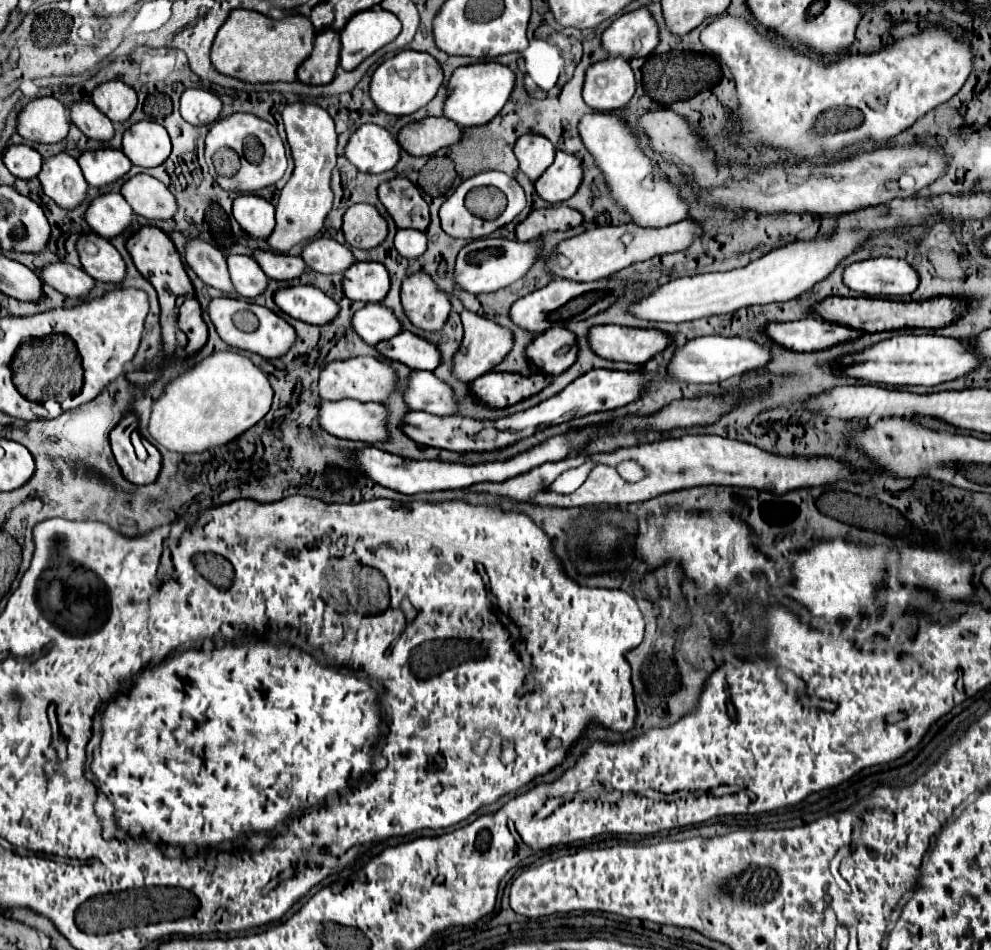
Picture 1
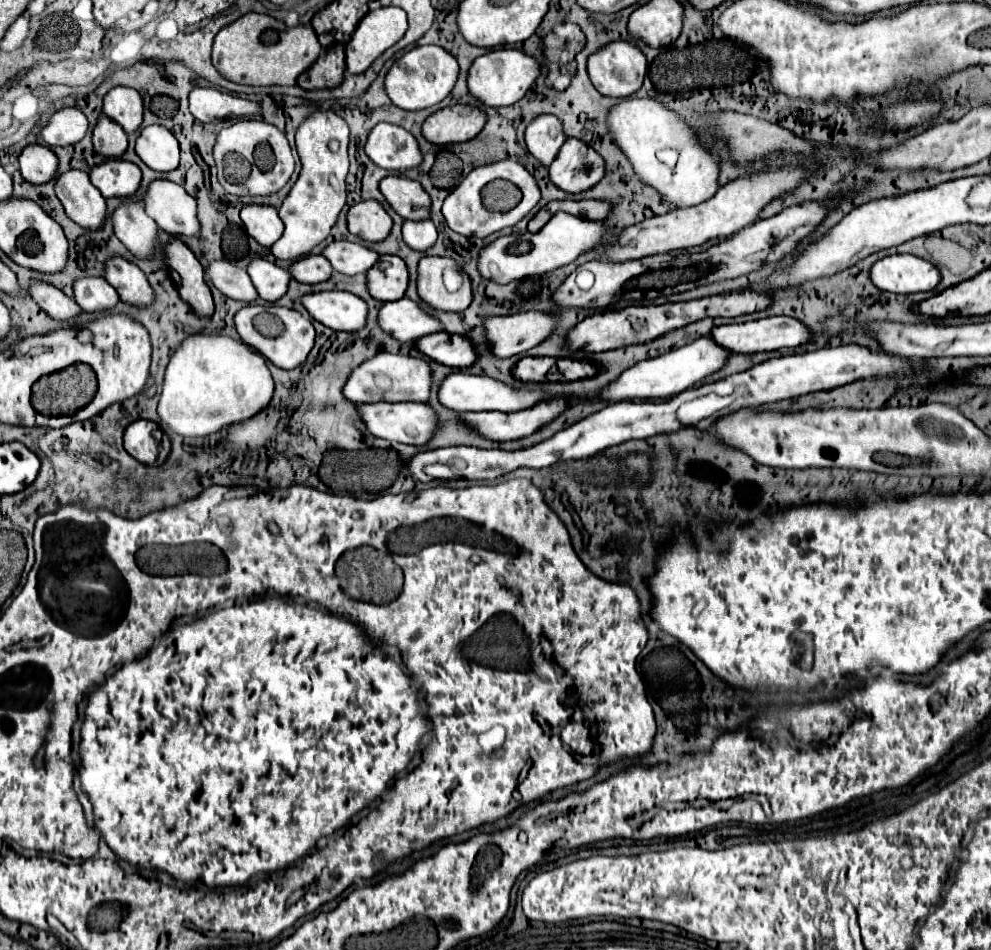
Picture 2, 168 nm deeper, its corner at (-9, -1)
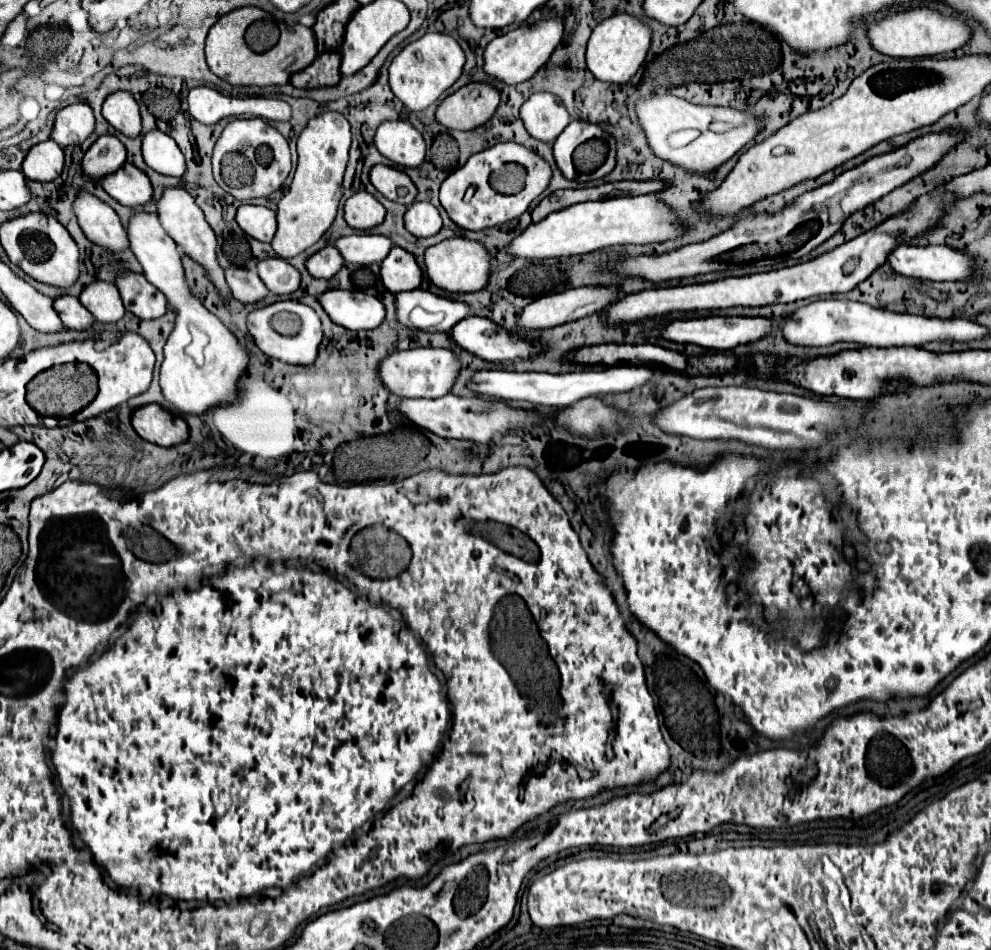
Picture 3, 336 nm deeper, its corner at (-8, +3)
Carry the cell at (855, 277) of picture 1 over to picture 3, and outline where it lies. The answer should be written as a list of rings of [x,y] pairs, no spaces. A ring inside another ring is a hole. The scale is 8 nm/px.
[[[900,244],[886,260],[890,268],[914,280],[964,280],[974,270],[974,262],[964,252],[948,246],[906,246]]]

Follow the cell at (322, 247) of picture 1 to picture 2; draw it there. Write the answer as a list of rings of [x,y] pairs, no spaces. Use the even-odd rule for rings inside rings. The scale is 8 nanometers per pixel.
[[[349,240],[331,242],[323,250],[323,256],[327,256],[333,270],[337,270],[341,274],[349,274],[349,276],[367,272],[379,258],[379,254],[375,250],[369,250],[367,246],[355,244]]]

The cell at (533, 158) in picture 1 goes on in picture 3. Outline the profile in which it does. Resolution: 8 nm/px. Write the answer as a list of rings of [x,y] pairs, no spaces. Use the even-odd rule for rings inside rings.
[[[548,92],[532,94],[522,104],[520,118],[528,134],[544,144],[552,144],[562,134],[562,130],[570,124],[570,116],[564,104]]]

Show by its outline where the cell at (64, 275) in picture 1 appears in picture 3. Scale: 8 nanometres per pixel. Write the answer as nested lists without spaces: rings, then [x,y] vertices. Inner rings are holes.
[[[96,280],[96,284],[88,284],[80,292],[80,302],[92,312],[92,316],[100,322],[118,322],[124,316],[124,304],[114,284],[104,284]]]

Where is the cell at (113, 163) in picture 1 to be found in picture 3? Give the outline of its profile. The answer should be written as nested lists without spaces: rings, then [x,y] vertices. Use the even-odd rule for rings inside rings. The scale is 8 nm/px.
[[[130,162],[122,164],[116,172],[100,178],[100,186],[124,206],[140,206],[152,198],[148,176]]]

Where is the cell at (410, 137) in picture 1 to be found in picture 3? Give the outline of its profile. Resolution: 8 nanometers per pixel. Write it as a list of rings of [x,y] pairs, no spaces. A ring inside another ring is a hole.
[[[468,84],[448,96],[436,110],[436,120],[448,130],[474,130],[486,124],[500,104],[498,92],[490,84]],[[476,90],[476,98],[468,100],[468,94]]]

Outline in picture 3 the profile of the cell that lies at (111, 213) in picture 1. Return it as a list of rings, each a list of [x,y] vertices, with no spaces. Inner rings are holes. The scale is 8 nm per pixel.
[[[136,212],[128,220],[126,234],[130,250],[144,268],[144,276],[168,298],[168,304],[178,312],[176,326],[164,346],[164,362],[160,368],[160,388],[170,410],[182,416],[202,416],[220,404],[232,404],[232,400],[238,396],[238,380],[246,374],[250,364],[246,348],[212,312],[202,306],[196,296],[190,294],[176,244],[164,232],[154,212]]]

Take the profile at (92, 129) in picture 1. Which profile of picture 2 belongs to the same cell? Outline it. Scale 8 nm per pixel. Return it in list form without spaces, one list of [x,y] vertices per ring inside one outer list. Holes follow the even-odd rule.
[[[101,114],[101,120],[93,130],[93,148],[101,156],[121,158],[123,152],[127,150],[127,134],[121,132],[121,128],[113,124],[113,120]]]

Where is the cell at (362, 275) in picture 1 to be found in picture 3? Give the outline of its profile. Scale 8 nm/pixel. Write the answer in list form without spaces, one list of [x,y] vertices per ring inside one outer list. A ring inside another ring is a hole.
[[[392,246],[392,252],[380,264],[380,278],[384,288],[396,294],[396,292],[418,288],[422,280],[422,272],[412,254],[408,254],[400,246]]]

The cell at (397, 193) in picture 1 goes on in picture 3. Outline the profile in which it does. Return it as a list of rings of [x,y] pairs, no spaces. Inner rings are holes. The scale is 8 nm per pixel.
[[[382,164],[374,166],[370,172],[370,182],[388,200],[404,204],[404,206],[410,206],[418,194],[410,176],[392,168],[392,166],[382,166]]]

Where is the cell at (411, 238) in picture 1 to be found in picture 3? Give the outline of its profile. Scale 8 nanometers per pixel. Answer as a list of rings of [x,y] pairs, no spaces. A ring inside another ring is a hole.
[[[414,202],[404,214],[404,224],[416,238],[428,238],[442,228],[442,218],[430,202]]]

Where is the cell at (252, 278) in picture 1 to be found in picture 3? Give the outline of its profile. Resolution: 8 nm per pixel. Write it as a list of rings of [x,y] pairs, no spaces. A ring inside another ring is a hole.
[[[282,258],[260,260],[256,272],[272,294],[290,294],[300,286],[300,272]]]

